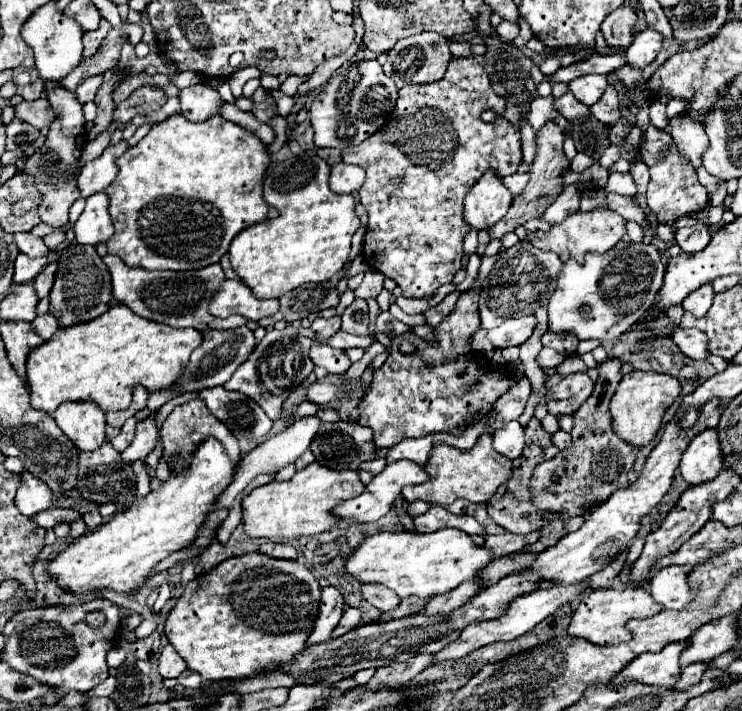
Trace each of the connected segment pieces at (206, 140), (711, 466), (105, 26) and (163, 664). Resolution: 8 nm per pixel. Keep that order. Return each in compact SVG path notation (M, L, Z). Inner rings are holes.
M181 114L177 116L171 116L167 118L165 122L161 124L155 124L149 134L133 148L129 148L119 160L117 160L117 166L119 166L119 174L117 178L109 184L109 188L105 190L111 198L111 206L109 206L109 212L111 212L111 218L113 218L113 226L115 226L115 234L113 238L109 238L107 246L109 246L109 254L115 254L119 256L123 262L127 262L127 266L131 268L143 268L143 270L201 270L205 266L211 266L211 264L217 264L229 250L229 244L231 240L247 226L253 226L253 224L259 224L259 222L265 222L269 218L269 204L263 200L263 176L265 176L265 170L269 168L269 152L265 148L265 144L249 130L233 124L233 122L227 122L221 114L215 114L211 116L209 120L205 122L189 122L187 118L183 118Z
M717 430L697 434L681 458L681 474L691 484L705 484L723 470L723 452Z
M101 20L99 30L95 30L95 32L85 32L85 34L83 34L83 44L85 44L83 58L89 58L89 56L95 54L95 50L101 46L101 42L103 42L103 38L109 34L109 30L111 30L111 24L109 24L107 20Z
M167 644L159 656L159 674L163 678L177 678L185 670L187 670L187 666L185 666L183 658L173 650L171 644Z

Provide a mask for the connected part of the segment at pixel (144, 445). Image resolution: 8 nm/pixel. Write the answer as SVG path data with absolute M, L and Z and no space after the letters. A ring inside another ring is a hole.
M147 418L143 422L137 424L135 430L135 438L133 442L121 452L121 460L125 464L133 464L137 460L145 460L147 454L155 448L157 444L157 426L155 426L155 418Z

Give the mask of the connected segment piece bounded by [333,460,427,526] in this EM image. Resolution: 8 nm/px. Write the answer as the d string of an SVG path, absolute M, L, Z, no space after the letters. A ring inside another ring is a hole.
M397 460L397 462L389 464L389 466L385 466L383 472L377 474L371 480L371 484L365 486L365 490L363 490L361 496L351 498L351 500L341 502L339 506L335 506L333 508L333 516L337 516L339 524L343 524L343 526L377 522L381 516L385 516L391 510L391 506L399 498L399 492L401 492L403 486L407 486L407 484L423 484L423 482L427 482L427 474L425 474L423 466L417 466L417 464L409 462L409 460Z

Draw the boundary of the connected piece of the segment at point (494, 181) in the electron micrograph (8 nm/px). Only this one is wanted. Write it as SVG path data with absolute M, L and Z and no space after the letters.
M489 170L465 196L463 218L471 228L487 230L507 214L511 198L513 196L503 186L501 178L497 178L497 174Z

